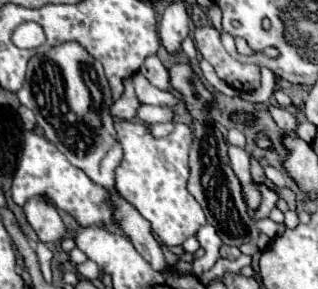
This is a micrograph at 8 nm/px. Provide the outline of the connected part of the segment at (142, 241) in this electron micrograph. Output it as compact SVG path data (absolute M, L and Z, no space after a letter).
M112 195L112 203L116 207L116 223L122 229L122 233L130 237L136 251L140 255L144 255L144 259L152 265L152 269L156 269L156 271L170 269L170 265L166 263L166 259L162 255L158 241L152 235L150 223L122 197Z

